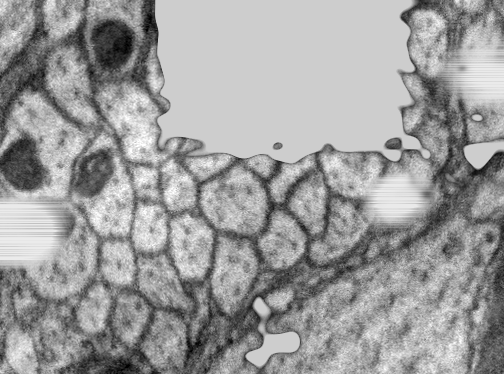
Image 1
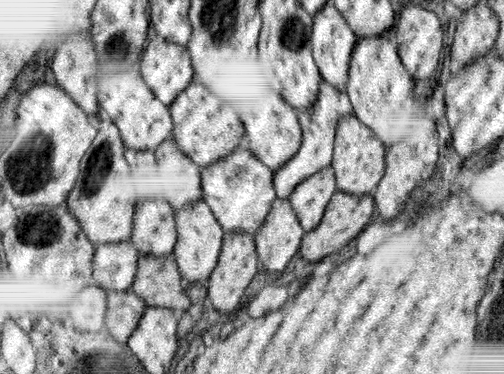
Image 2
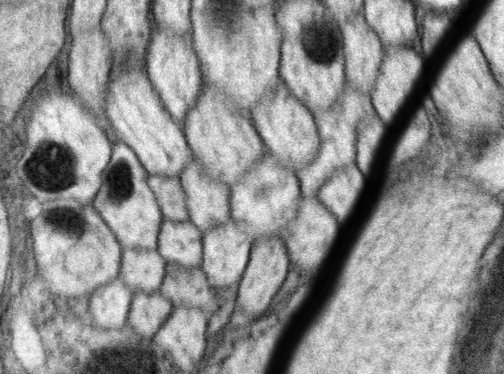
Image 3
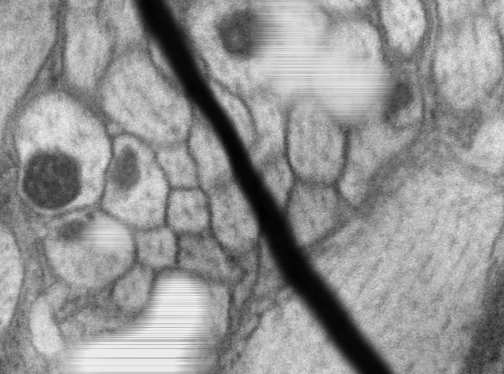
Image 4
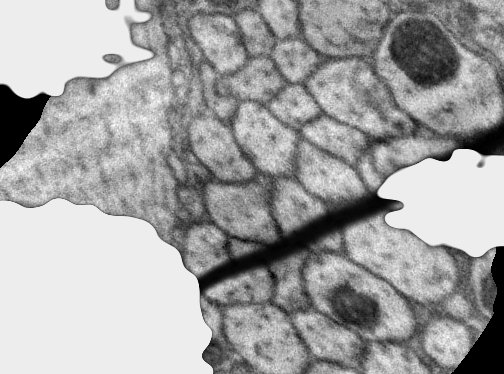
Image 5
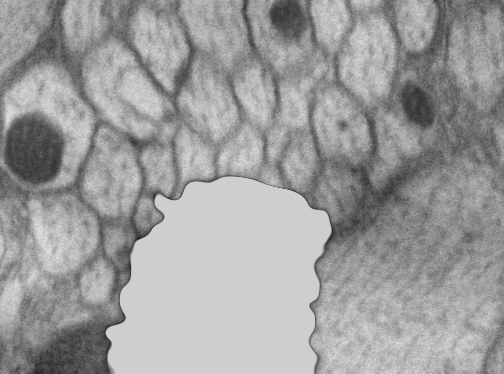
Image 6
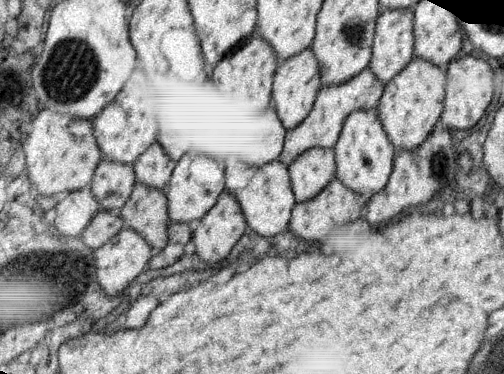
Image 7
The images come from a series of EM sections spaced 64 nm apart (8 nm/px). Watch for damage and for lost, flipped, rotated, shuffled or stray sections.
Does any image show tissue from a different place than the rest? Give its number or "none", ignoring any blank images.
none

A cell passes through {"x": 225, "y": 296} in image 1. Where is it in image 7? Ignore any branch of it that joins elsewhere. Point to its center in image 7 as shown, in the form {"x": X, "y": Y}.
{"x": 215, "y": 234}

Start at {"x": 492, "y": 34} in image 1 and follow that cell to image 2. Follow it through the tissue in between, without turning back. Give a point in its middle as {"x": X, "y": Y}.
{"x": 478, "y": 33}

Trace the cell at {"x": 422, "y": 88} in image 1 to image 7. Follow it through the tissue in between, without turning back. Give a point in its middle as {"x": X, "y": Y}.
{"x": 413, "y": 103}

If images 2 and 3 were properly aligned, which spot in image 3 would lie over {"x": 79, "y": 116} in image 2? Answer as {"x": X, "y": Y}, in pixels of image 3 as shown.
{"x": 94, "y": 134}

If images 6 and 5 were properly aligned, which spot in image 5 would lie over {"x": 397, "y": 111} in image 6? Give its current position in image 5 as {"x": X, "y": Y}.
{"x": 217, "y": 335}

